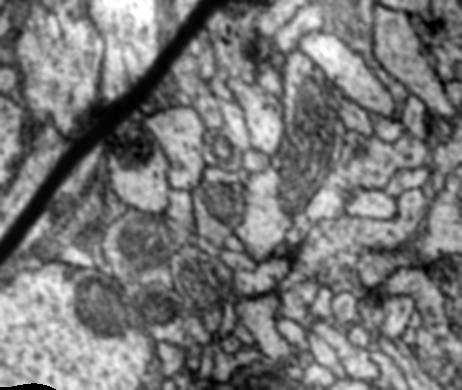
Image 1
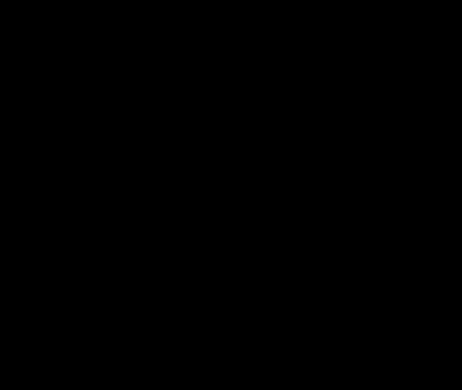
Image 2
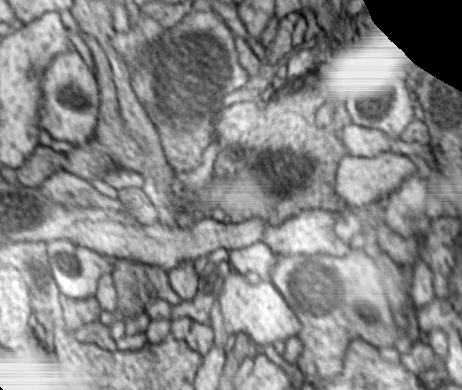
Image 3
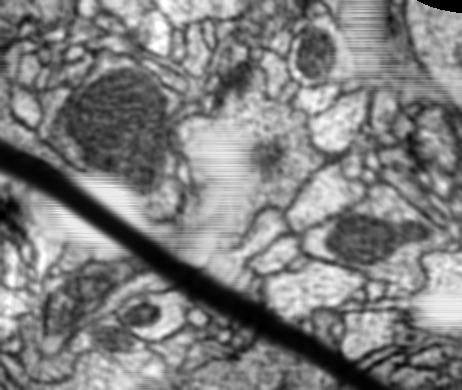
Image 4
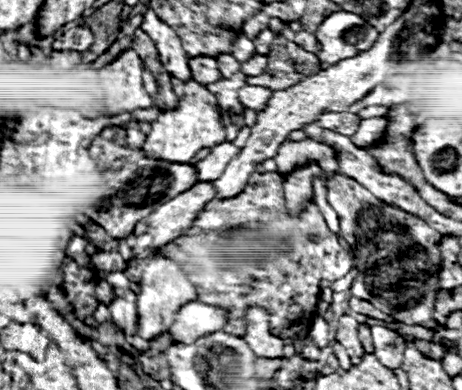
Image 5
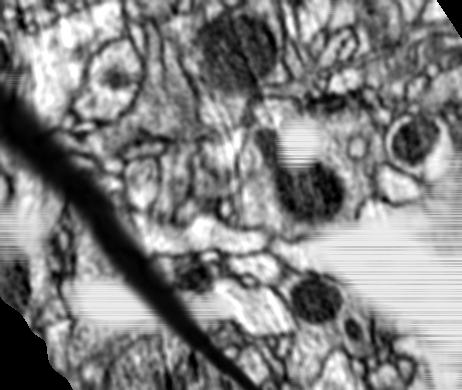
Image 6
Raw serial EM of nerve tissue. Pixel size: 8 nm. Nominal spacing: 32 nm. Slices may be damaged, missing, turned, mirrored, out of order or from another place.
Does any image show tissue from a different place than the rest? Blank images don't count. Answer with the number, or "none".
1

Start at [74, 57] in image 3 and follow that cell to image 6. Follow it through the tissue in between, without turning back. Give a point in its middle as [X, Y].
[115, 70]

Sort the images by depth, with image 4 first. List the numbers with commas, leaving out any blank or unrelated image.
4, 5, 3, 6

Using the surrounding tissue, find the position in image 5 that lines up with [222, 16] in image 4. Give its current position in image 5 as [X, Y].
[333, 376]

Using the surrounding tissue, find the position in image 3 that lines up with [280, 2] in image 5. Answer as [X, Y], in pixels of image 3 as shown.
[97, 345]

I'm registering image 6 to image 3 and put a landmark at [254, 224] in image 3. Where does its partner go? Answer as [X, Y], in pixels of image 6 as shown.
[264, 232]

